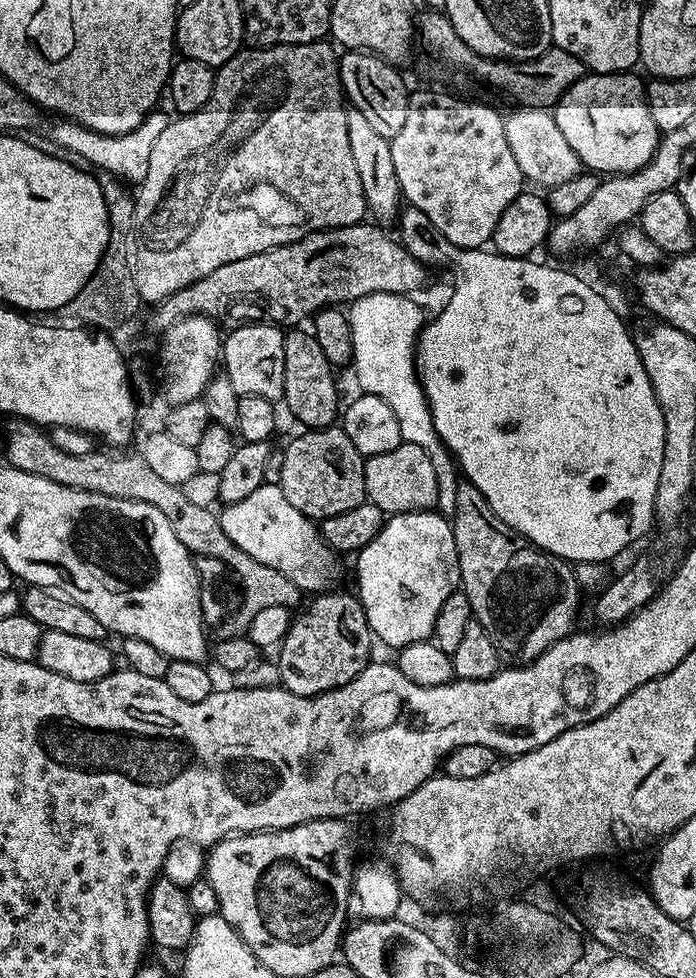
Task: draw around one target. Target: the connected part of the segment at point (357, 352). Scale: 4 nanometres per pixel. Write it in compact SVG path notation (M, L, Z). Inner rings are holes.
M379 292L352 301L347 309L350 334L354 338L351 367L356 368L359 391L382 398L382 402L387 402L390 410L394 410L404 443L422 446L422 450L426 450L438 478L436 508L441 513L451 514L456 505L458 464L434 430L432 411L424 387L420 384L416 367L416 341L420 339L420 330L426 323L426 315L424 316L423 310L412 300L415 299L411 295Z

